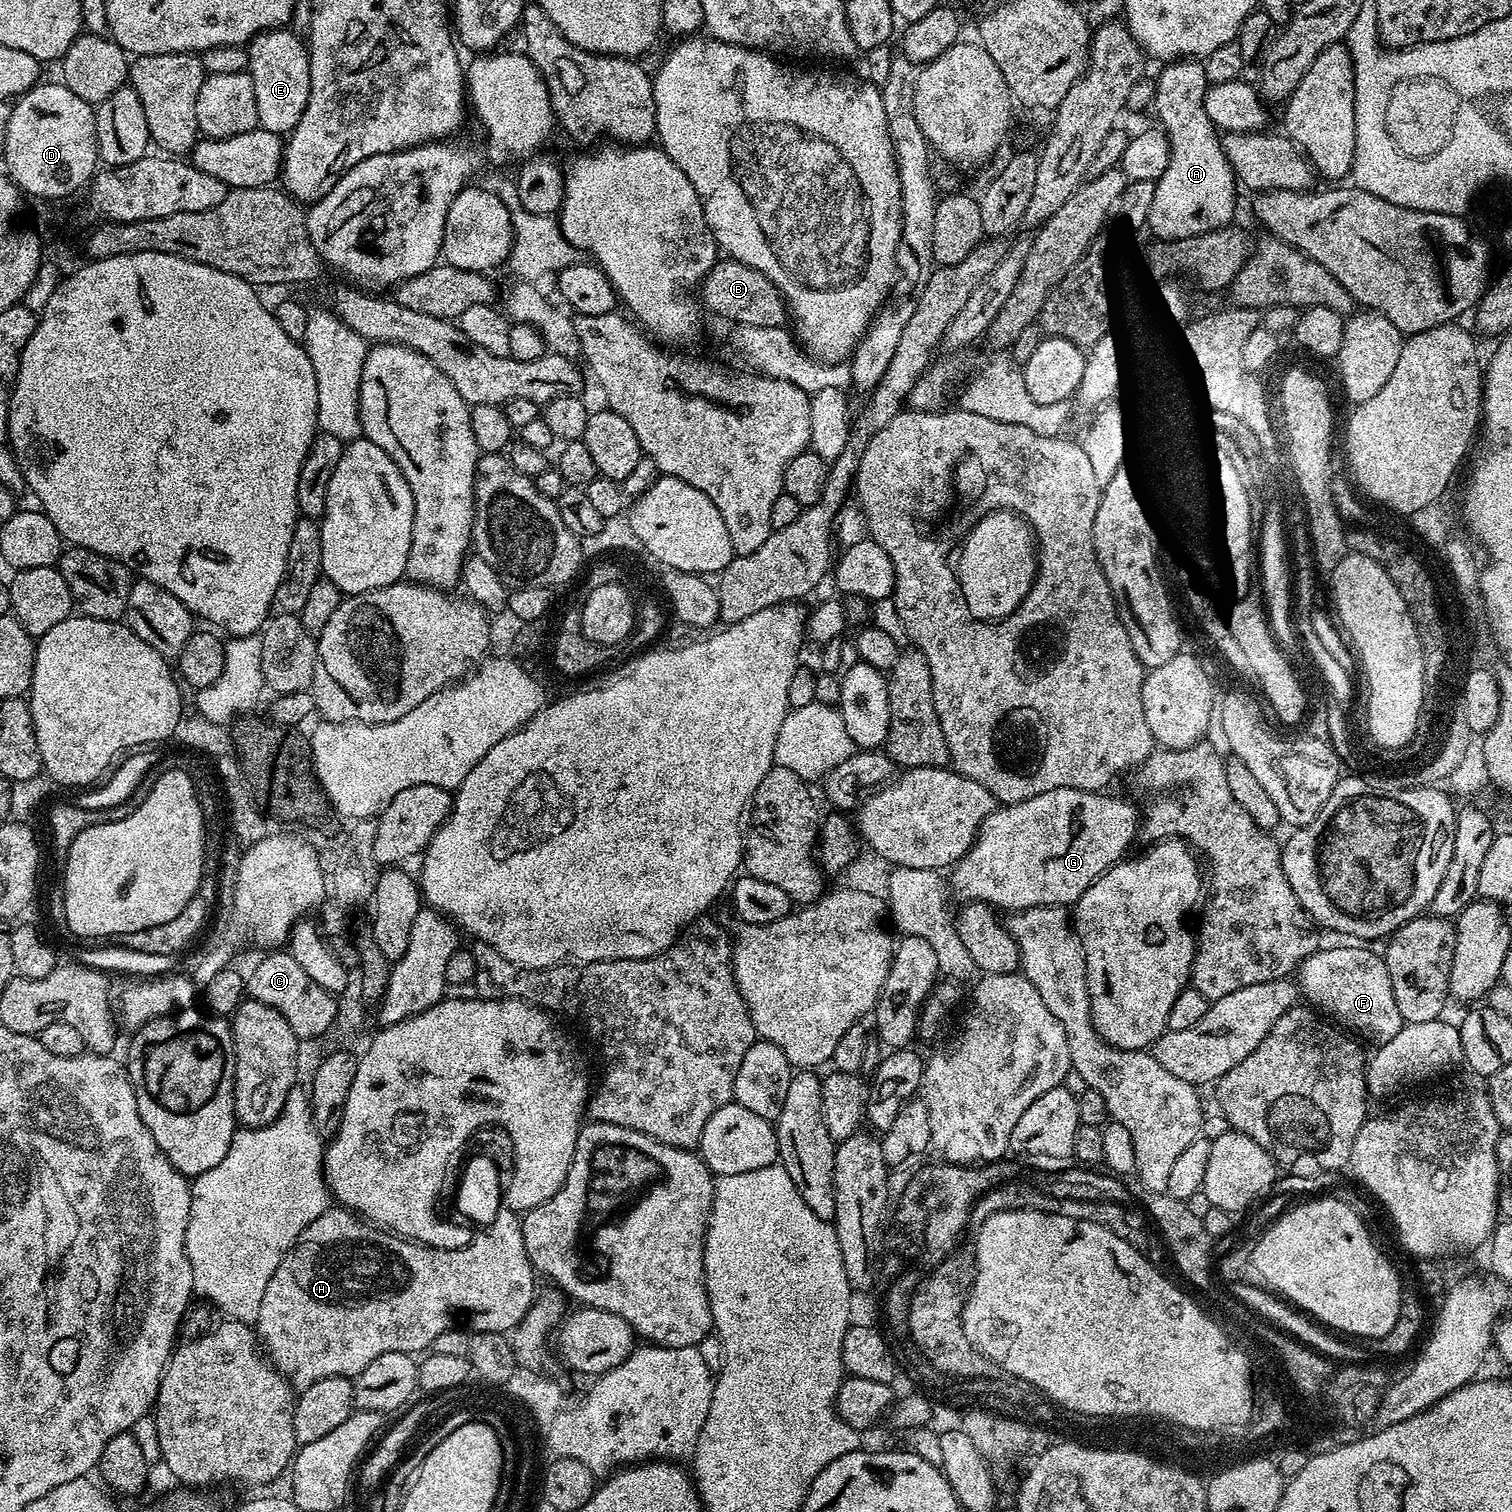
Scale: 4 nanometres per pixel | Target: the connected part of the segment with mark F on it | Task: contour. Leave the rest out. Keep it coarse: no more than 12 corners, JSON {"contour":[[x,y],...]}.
{"contour":[[1324,946],[1298,988],[1325,1017],[1376,1042],[1404,1019],[1383,955]]}

